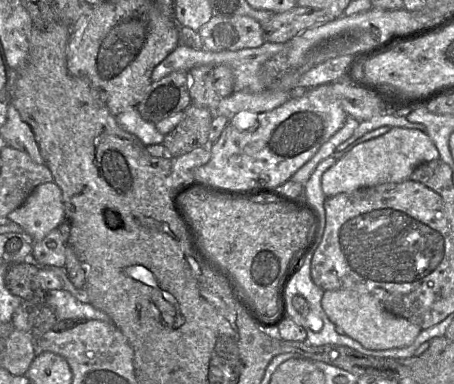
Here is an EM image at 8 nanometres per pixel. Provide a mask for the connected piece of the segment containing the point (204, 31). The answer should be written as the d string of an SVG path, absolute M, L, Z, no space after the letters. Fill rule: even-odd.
M212 16L198 32L203 48L213 52L256 48L266 41L260 23L248 16Z

